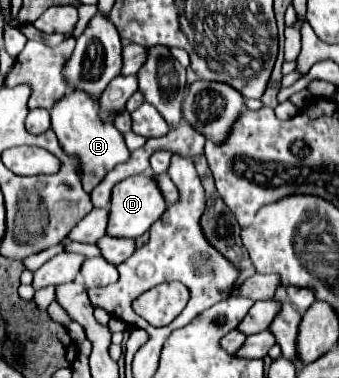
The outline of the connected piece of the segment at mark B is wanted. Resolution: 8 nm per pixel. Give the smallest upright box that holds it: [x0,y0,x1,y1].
[51,91,129,193]

